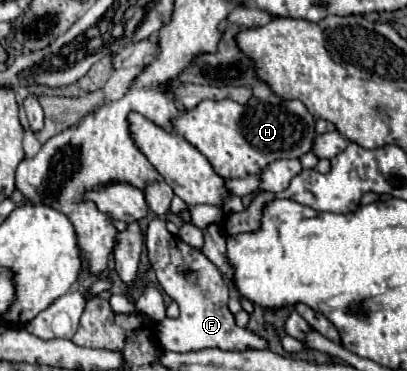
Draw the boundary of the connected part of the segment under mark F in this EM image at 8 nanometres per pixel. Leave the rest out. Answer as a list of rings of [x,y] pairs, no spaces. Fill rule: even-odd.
[[[154,218],[146,230],[146,248],[150,266],[156,272],[156,278],[164,292],[178,304],[180,316],[176,320],[160,320],[156,326],[156,336],[164,350],[172,352],[190,352],[204,348],[220,350],[266,350],[268,342],[240,328],[234,322],[234,314],[228,310],[228,282],[220,270],[202,254],[200,248],[192,248],[178,236],[172,236],[166,230],[166,222]]]

